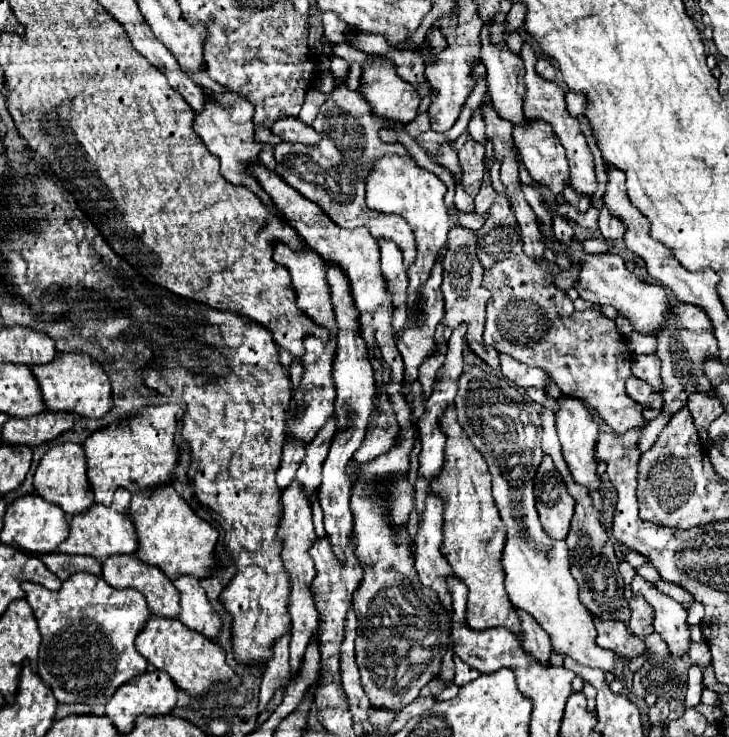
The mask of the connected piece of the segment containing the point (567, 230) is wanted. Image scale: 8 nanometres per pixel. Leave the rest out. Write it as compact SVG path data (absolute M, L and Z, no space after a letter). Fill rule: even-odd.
M556 213L551 214L552 224L553 224L553 232L555 237L560 241L563 246L568 246L574 236L572 227L568 224L569 221L563 217L559 217Z

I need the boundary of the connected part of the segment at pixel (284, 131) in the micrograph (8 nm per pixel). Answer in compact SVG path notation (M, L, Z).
M283 116L279 120L275 120L275 124L271 126L271 132L281 136L281 140L285 142L299 142L299 144L317 144L321 140L321 134L317 130L313 130L311 126L303 124L299 118L293 116Z

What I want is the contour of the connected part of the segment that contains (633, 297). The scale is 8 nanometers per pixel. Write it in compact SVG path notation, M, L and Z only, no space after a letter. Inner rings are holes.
M577 240L571 242L571 246L567 248L569 258L573 260L573 264L581 264L581 274L579 280L575 284L579 296L587 302L595 302L595 304L611 304L623 318L627 318L631 322L631 326L645 336L657 336L671 318L675 318L673 314L673 306L669 302L669 292L659 286L659 284L647 284L641 282L637 276L633 276L633 272L627 270L623 258L619 254L587 254L581 250L581 246L577 244Z

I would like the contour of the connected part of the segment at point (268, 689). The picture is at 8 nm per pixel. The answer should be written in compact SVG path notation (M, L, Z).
M287 632L283 638L275 642L275 652L273 658L267 662L263 680L261 680L261 690L259 690L259 712L265 710L265 704L271 702L275 692L281 688L281 682L291 676L291 666L289 666L289 638L291 634Z

